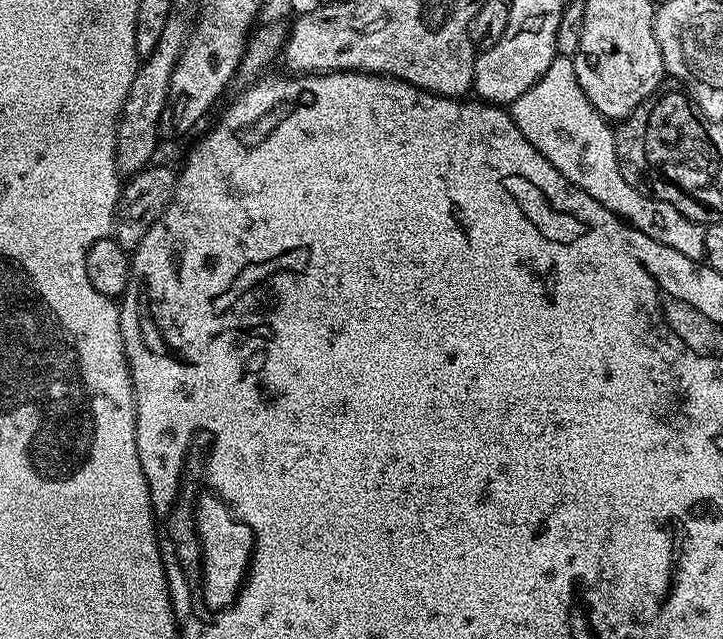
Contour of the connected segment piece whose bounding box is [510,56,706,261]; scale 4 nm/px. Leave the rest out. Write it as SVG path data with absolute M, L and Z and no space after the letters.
M557 56L556 61L542 74L542 78L522 98L510 105L512 121L522 130L526 142L538 150L578 190L586 190L594 202L602 202L610 214L624 220L632 228L642 230L654 242L678 250L691 260L704 260L706 250L705 225L696 224L690 218L678 214L670 202L653 200L646 192L639 192L618 170L616 134L613 125L594 110L590 98L578 86L578 74L573 57Z

